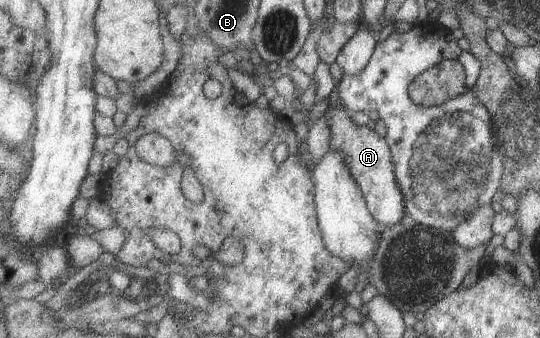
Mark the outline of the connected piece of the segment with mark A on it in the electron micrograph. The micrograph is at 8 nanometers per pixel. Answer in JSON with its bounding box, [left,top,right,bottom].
[324,105,405,227]

